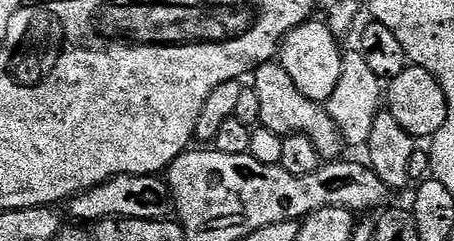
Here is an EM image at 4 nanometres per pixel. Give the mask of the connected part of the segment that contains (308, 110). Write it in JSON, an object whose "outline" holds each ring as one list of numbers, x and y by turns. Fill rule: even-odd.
{"outline":[[272,60,263,66,256,66,253,71,253,88,257,92,257,100,261,101,261,116,259,126,269,132,281,135,304,134,317,144,317,152,324,160,335,160,340,157,339,149,345,146,343,136,337,124,321,108,320,103,309,100,293,84,289,72,278,61]]}

